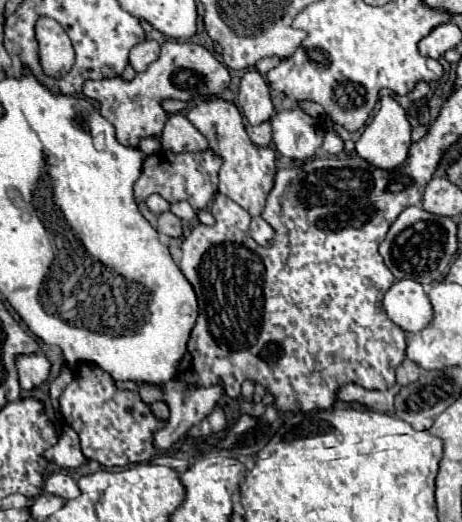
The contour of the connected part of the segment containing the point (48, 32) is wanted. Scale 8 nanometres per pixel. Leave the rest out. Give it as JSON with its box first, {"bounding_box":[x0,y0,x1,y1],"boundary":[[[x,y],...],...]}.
{"bounding_box":[35,17,75,79],"boundary":[[[41,17],[35,25],[35,37],[39,43],[39,61],[45,75],[55,79],[65,77],[73,67],[75,55],[63,27],[49,17]]]}

